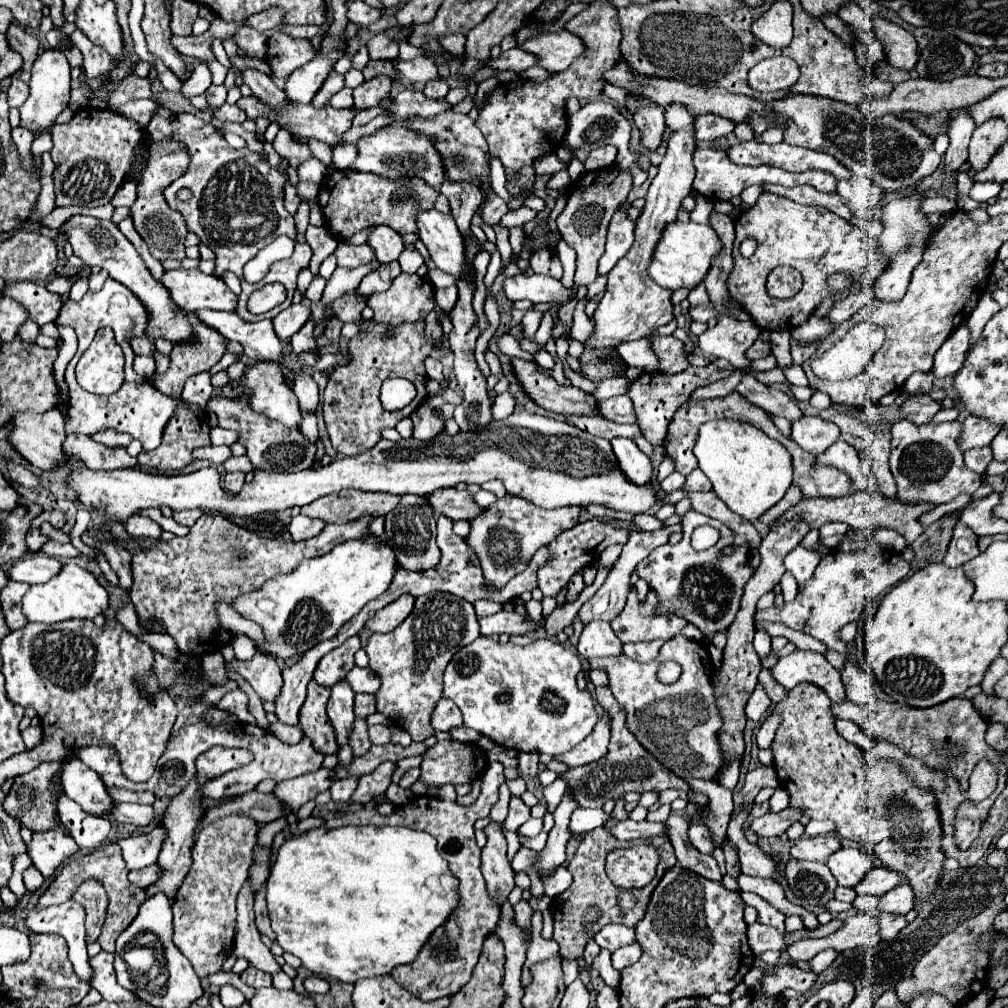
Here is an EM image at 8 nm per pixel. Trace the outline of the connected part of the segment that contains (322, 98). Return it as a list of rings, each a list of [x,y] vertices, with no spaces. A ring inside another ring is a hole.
[[[331,71],[329,77],[327,77],[327,81],[323,83],[323,87],[319,89],[317,97],[311,101],[311,105],[313,105],[313,107],[323,107],[323,105],[327,105],[329,99],[331,99],[331,95],[335,95],[335,93],[341,91],[341,89],[343,89],[343,75],[337,75],[335,71]]]

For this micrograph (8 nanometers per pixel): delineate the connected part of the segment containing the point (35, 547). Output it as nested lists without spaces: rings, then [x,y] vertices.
[[[39,527],[37,529],[29,529],[29,533],[27,533],[27,545],[29,545],[31,551],[39,551],[47,541],[51,541],[51,537],[43,535]]]

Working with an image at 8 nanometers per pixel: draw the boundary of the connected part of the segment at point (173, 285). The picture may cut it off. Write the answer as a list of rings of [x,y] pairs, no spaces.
[[[167,269],[161,283],[169,289],[171,299],[189,313],[199,309],[235,311],[237,295],[229,289],[223,291],[223,281],[215,275],[205,275],[199,269]]]

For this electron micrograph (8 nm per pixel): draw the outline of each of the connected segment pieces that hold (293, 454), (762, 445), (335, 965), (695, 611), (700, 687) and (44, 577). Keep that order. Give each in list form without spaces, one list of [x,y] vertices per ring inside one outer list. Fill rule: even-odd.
[[[211,397],[205,409],[217,415],[219,427],[233,429],[239,433],[239,443],[247,447],[247,457],[251,459],[255,469],[295,473],[309,469],[315,461],[315,451],[317,451],[315,443],[305,439],[305,435],[299,429],[287,429],[283,423],[271,421],[261,413],[255,413],[245,397]]]
[[[715,419],[703,423],[693,447],[699,469],[707,475],[717,497],[743,519],[757,523],[759,515],[777,505],[793,479],[793,463],[787,449],[771,441],[759,429],[741,423]]]
[[[349,825],[349,827],[337,827],[337,829],[329,829],[325,833],[323,827],[317,829],[309,829],[301,835],[295,835],[291,839],[287,839],[279,851],[277,851],[277,859],[271,867],[271,875],[267,879],[267,891],[265,891],[265,901],[267,901],[267,909],[269,909],[269,919],[271,919],[271,927],[279,939],[279,945],[299,957],[303,961],[303,967],[309,969],[315,975],[321,977],[335,977],[339,981],[347,981],[347,983],[355,983],[359,979],[365,977],[375,977],[375,975],[387,975],[391,973],[393,967],[411,963],[419,949],[425,945],[427,937],[431,937],[431,933],[445,923],[445,919],[451,915],[451,911],[457,905],[457,893],[455,893],[455,885],[457,879],[451,877],[451,871],[447,867],[447,861],[437,853],[437,841],[435,837],[431,837],[425,831],[415,831],[409,827],[377,827],[377,825]]]
[[[693,509],[687,511],[687,525],[683,525],[683,539],[677,545],[661,545],[651,551],[649,557],[645,557],[637,565],[637,575],[647,581],[649,589],[659,595],[659,603],[655,607],[655,613],[675,613],[683,617],[687,623],[693,623],[701,629],[701,633],[715,633],[719,629],[727,629],[739,607],[743,597],[745,583],[753,577],[755,569],[749,563],[749,545],[733,545],[731,555],[723,555],[721,549],[733,545],[733,533],[721,523],[715,521],[703,513],[697,513]],[[709,523],[715,529],[721,531],[721,539],[717,545],[713,545],[707,551],[695,551],[689,543],[691,533],[695,527]]]
[[[677,635],[665,641],[665,645],[659,649],[659,655],[649,663],[639,663],[619,655],[607,659],[589,659],[589,665],[609,673],[609,689],[627,711],[629,731],[637,737],[639,743],[643,743],[647,751],[655,755],[663,767],[667,767],[677,777],[715,777],[719,767],[705,765],[705,761],[721,761],[721,717],[715,709],[717,705],[711,689],[713,665],[707,649],[703,649],[701,643]],[[667,659],[673,659],[683,667],[679,681],[673,685],[663,685],[655,677],[657,667]]]
[[[27,555],[19,561],[15,561],[7,569],[9,581],[19,581],[27,585],[37,585],[49,581],[53,575],[57,575],[61,569],[61,563],[55,557],[47,555]]]

